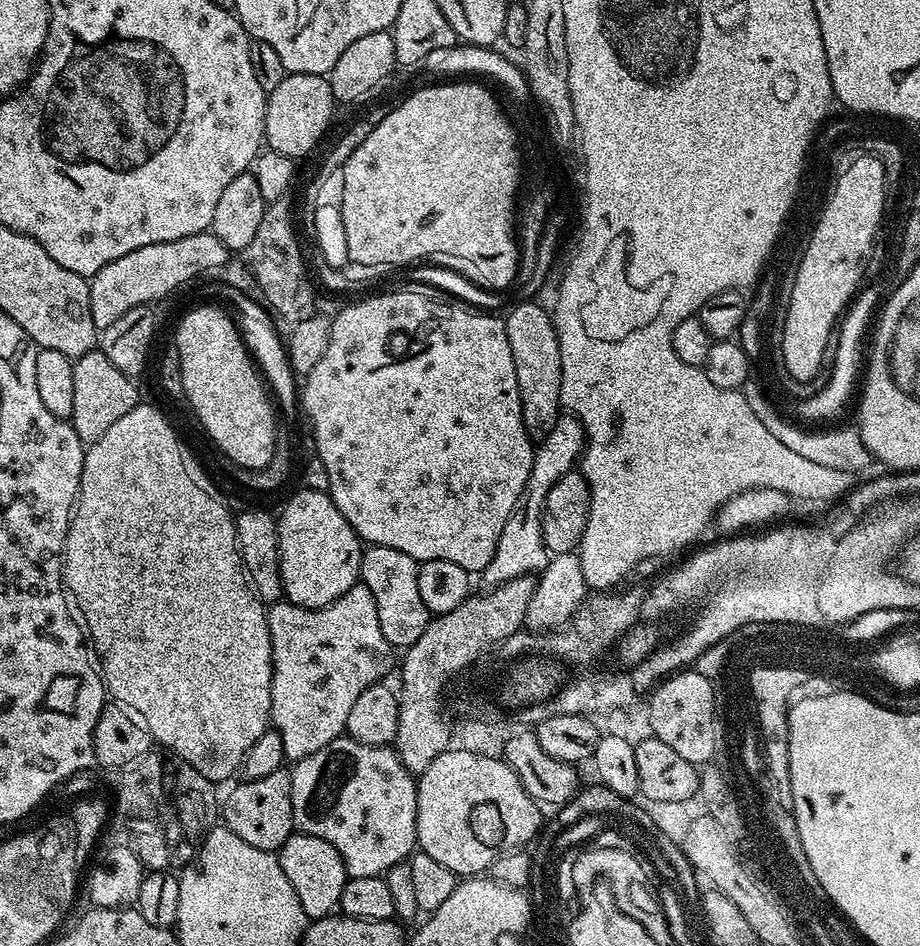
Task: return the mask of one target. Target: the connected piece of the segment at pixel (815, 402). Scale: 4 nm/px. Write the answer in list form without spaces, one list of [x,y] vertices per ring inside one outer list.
[[[864,288],[857,293],[857,296],[853,299],[852,304],[849,305],[849,308],[845,311],[844,317],[841,319],[832,354],[834,362],[829,371],[828,376],[830,376],[830,378],[826,386],[824,384],[813,395],[794,402],[794,412],[800,419],[808,420],[810,422],[828,420],[838,415],[843,410],[854,390],[855,384],[857,387],[860,376],[858,370],[860,368],[861,371],[864,360],[862,340],[864,338],[865,341],[867,332],[869,331],[874,318],[874,315],[872,316],[872,314],[876,306],[879,306],[881,303],[881,300],[882,299],[878,297],[874,290],[867,290]]]

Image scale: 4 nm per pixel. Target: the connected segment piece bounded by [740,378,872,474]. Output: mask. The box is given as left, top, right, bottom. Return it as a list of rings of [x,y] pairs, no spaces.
[[[749,378],[740,391],[746,398],[746,402],[749,403],[750,410],[757,415],[762,426],[765,426],[766,430],[778,442],[784,443],[791,451],[797,452],[802,458],[809,459],[810,462],[821,463],[822,466],[833,467],[843,472],[858,474],[858,471],[864,469],[868,464],[871,465],[872,459],[868,448],[862,442],[859,431],[855,427],[838,428],[826,432],[806,432],[780,416],[755,380]]]

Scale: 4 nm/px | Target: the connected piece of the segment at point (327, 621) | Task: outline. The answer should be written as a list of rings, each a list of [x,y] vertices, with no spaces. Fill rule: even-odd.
[[[357,582],[342,598],[325,608],[303,608],[297,604],[281,602],[267,609],[268,629],[272,643],[272,685],[270,724],[282,738],[285,757],[295,762],[313,756],[328,746],[331,740],[345,735],[347,718],[354,702],[368,687],[381,683],[392,668],[394,649],[382,634],[378,622],[378,606],[374,606],[374,594],[363,582]]]

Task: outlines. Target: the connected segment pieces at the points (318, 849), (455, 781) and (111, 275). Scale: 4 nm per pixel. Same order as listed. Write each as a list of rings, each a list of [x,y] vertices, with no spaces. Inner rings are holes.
[[[293,831],[292,836],[286,838],[286,842],[280,847],[278,855],[282,871],[285,872],[286,879],[290,881],[290,886],[294,886],[294,894],[298,894],[298,902],[302,902],[302,910],[307,914],[309,921],[322,919],[339,905],[342,890],[350,877],[342,854],[338,854],[338,850],[330,846],[330,842],[322,842],[322,838],[314,838],[305,832]]]
[[[454,750],[453,752],[443,752],[438,754],[438,758],[434,758],[434,762],[430,762],[430,766],[426,766],[426,770],[419,773],[416,780],[416,842],[419,851],[430,854],[430,858],[442,862],[442,866],[450,866],[450,870],[455,872],[460,878],[476,878],[484,872],[496,860],[500,848],[519,849],[520,843],[524,840],[524,816],[520,813],[520,807],[526,804],[524,788],[517,780],[516,775],[512,773],[511,768],[504,763],[503,759],[497,757],[482,757],[478,754],[467,753],[463,750]]]
[[[209,230],[190,234],[186,238],[174,238],[174,242],[154,242],[154,246],[141,246],[138,250],[102,266],[98,274],[90,277],[90,318],[94,318],[97,330],[118,322],[122,314],[134,310],[143,304],[152,306],[163,296],[179,290],[183,284],[191,282],[195,276],[204,276],[207,272],[223,269],[230,259],[230,251]]]

